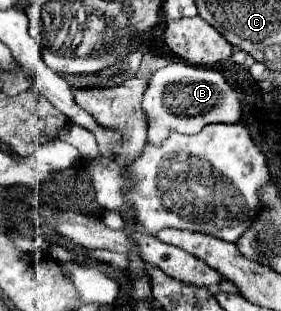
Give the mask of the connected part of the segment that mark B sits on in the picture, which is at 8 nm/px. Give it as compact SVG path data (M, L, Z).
M172 61L148 79L142 99L142 111L148 119L148 141L160 145L172 131L194 135L208 123L234 123L242 115L242 99L246 99L246 95L238 95L220 71Z

